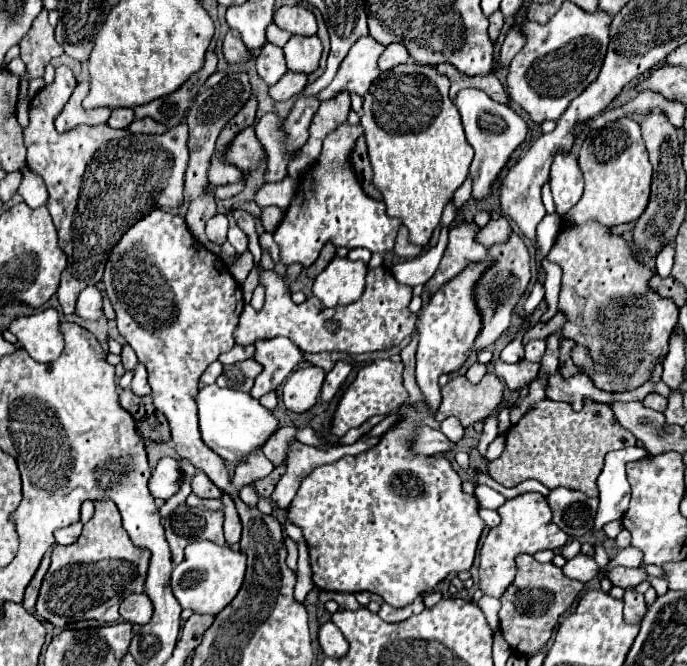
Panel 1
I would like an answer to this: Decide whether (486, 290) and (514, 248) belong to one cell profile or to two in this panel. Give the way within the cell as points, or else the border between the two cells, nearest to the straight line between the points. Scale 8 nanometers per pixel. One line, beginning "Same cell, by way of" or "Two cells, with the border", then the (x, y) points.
Same cell, by way of (504, 270)

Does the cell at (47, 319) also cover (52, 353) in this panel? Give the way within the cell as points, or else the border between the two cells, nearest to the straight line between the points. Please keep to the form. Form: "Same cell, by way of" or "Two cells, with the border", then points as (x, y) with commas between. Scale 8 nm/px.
Same cell, by way of (46, 356)

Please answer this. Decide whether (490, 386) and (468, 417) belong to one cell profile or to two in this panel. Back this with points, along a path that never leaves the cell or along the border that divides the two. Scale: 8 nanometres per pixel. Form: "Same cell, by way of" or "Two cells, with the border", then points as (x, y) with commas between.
Same cell, by way of (484, 403)

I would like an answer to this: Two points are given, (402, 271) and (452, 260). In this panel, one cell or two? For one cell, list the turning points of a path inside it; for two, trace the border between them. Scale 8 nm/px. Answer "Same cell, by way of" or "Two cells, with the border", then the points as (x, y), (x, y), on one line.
Two cells, with the border (426, 285), (439, 268), (440, 260), (442, 260), (443, 253), (446, 251), (450, 228)

